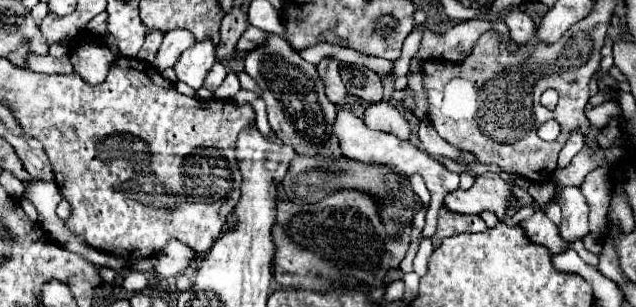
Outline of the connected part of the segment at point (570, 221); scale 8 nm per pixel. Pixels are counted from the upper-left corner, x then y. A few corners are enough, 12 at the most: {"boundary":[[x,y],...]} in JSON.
{"boundary":[[562,188],[560,236],[586,236],[588,204],[580,188]]}

